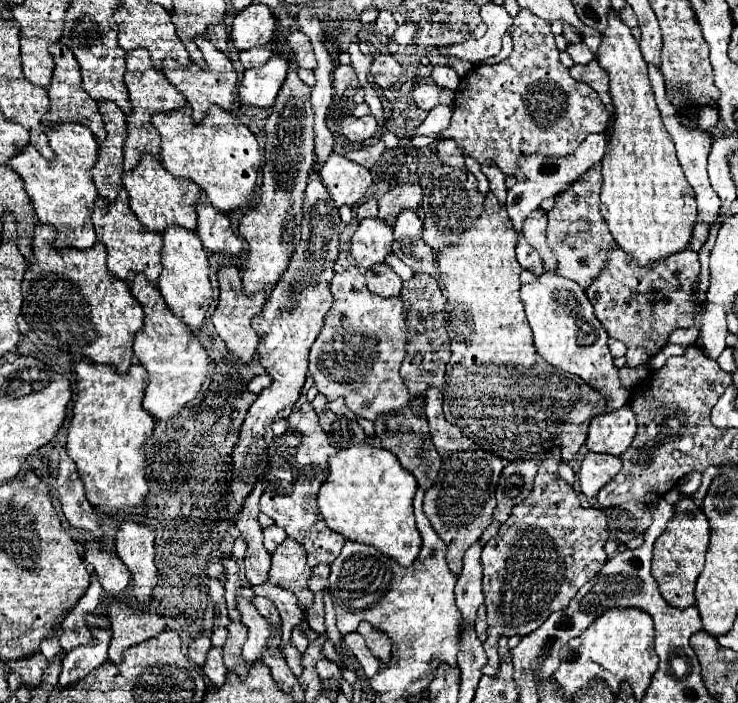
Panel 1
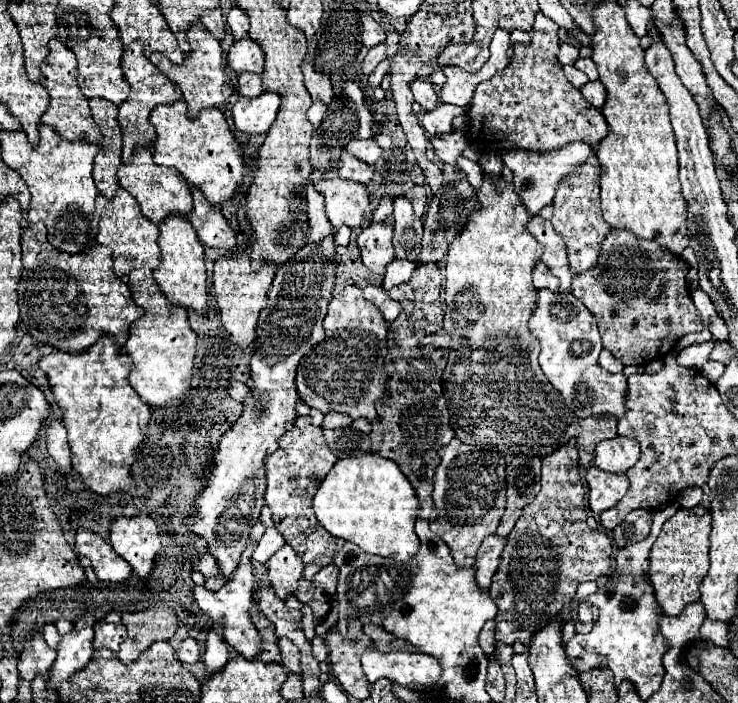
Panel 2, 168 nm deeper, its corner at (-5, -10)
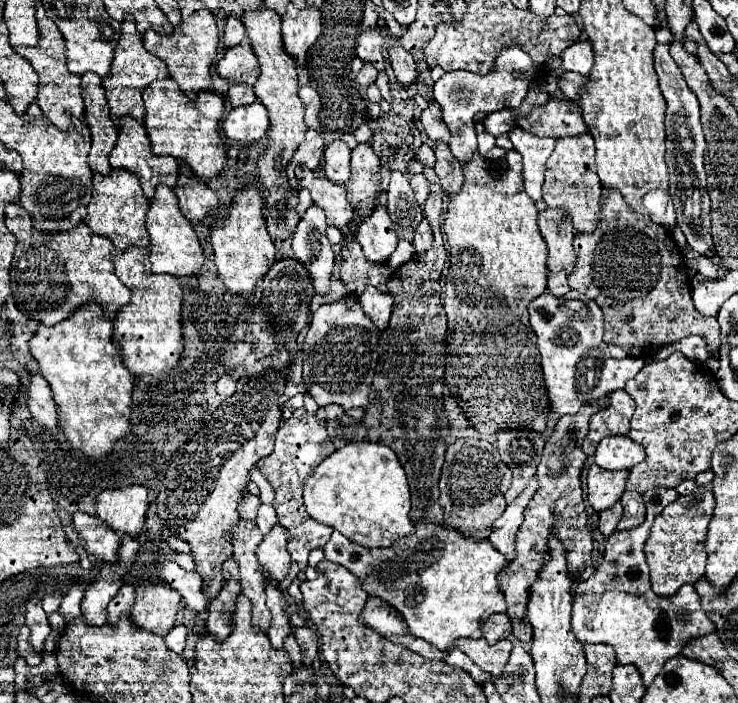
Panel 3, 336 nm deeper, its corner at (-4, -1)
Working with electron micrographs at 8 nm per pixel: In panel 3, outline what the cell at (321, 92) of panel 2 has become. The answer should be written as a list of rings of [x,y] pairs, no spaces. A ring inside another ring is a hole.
[[[306,83],[300,87],[298,95],[302,97],[302,103],[306,107],[306,127],[308,129],[320,129],[320,123],[318,123],[318,113],[320,113],[320,95],[318,91],[312,87],[312,83]]]

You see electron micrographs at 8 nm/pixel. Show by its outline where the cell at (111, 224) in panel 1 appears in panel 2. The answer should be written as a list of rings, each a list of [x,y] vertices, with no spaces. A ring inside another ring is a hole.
[[[119,188],[111,200],[107,200],[105,196],[97,196],[97,214],[99,214],[99,232],[95,240],[113,250],[115,274],[119,278],[127,276],[131,268],[139,268],[141,264],[149,264],[151,268],[159,264],[159,244],[157,244],[159,230],[153,222],[149,222],[141,214],[137,200],[127,190]]]

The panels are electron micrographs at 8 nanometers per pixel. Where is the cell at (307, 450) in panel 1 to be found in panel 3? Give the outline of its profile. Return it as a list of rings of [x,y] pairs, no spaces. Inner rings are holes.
[[[302,407],[302,409],[294,411],[294,417],[290,417],[290,421],[284,421],[284,425],[278,429],[274,451],[268,457],[262,457],[256,463],[256,467],[268,479],[268,483],[272,485],[272,489],[276,493],[274,507],[276,507],[276,513],[278,513],[278,521],[288,531],[288,535],[290,535],[288,549],[290,549],[292,561],[298,563],[300,571],[306,571],[310,551],[322,549],[326,545],[326,541],[330,539],[332,531],[334,531],[332,527],[326,527],[326,525],[314,521],[312,517],[308,517],[306,507],[302,503],[302,485],[304,485],[306,477],[330,453],[334,453],[334,445],[332,445],[332,439],[328,437],[328,433],[326,433],[324,423],[318,421],[316,415],[310,415]]]

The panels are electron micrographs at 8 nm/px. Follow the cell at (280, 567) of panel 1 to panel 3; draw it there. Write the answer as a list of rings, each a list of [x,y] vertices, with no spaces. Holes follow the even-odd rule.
[[[276,525],[260,543],[260,547],[256,549],[256,557],[262,565],[262,569],[274,579],[274,581],[282,581],[286,577],[286,573],[290,571],[290,553],[288,553],[288,545],[286,545],[286,531]]]

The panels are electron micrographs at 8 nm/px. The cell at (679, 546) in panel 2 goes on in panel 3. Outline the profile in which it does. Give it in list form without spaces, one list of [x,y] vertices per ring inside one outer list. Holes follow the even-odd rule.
[[[698,487],[694,493],[678,497],[670,507],[666,507],[656,517],[652,525],[652,533],[644,547],[650,567],[652,591],[656,595],[670,597],[682,585],[694,585],[704,575],[704,567],[706,567],[704,539],[712,511],[714,511],[714,495],[708,489]]]

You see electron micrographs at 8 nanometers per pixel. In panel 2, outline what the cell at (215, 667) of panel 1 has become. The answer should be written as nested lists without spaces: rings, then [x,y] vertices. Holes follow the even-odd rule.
[[[213,630],[207,634],[207,642],[205,642],[205,654],[203,654],[203,662],[207,666],[209,672],[217,672],[221,670],[229,660],[229,646],[225,644],[225,640],[215,634]]]

